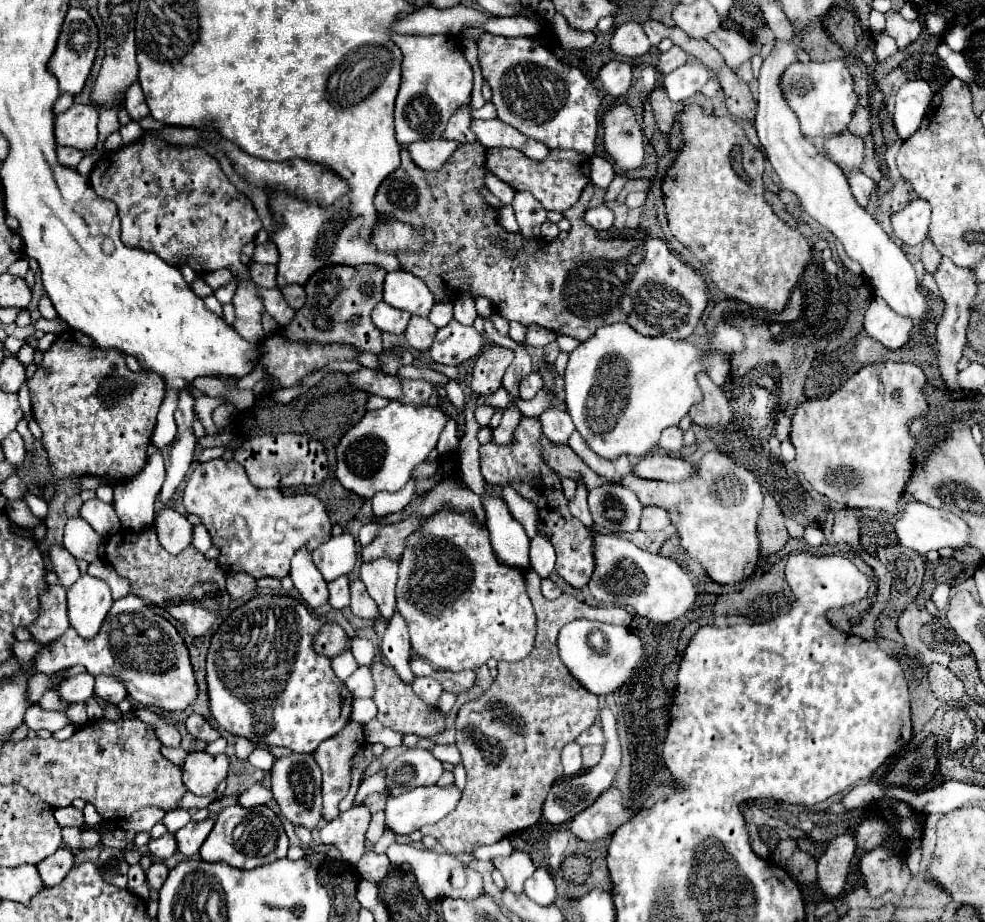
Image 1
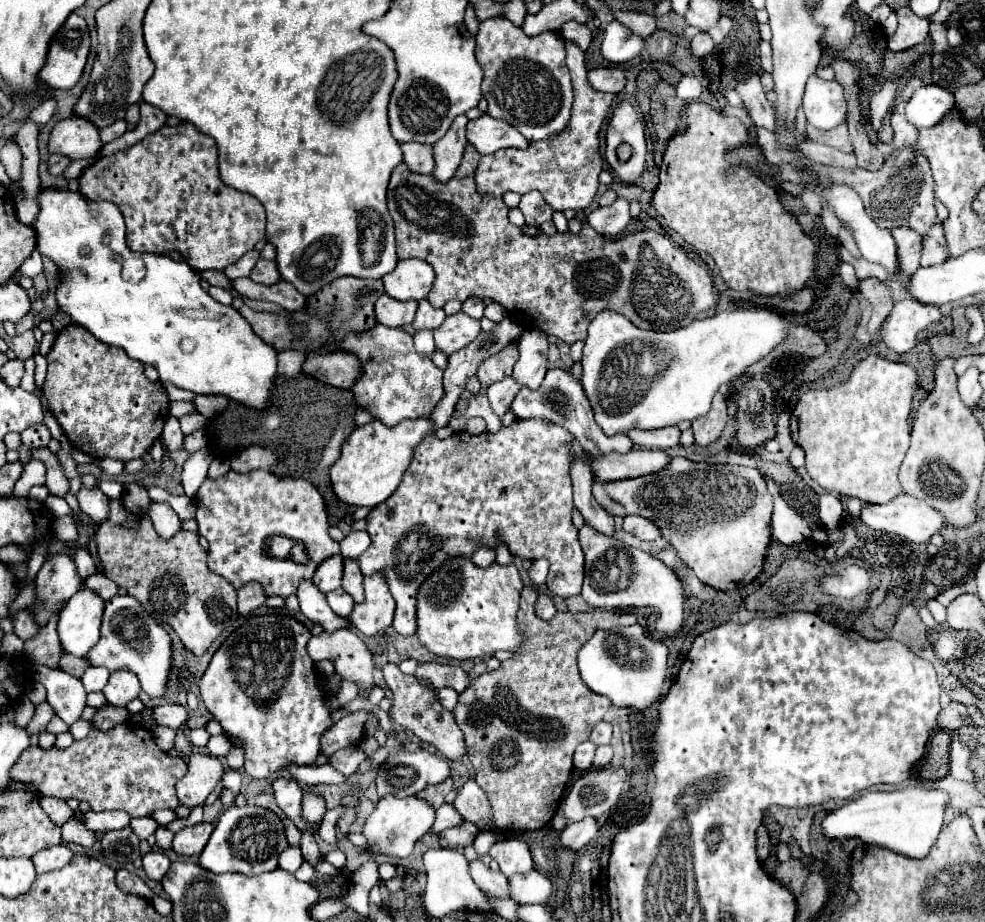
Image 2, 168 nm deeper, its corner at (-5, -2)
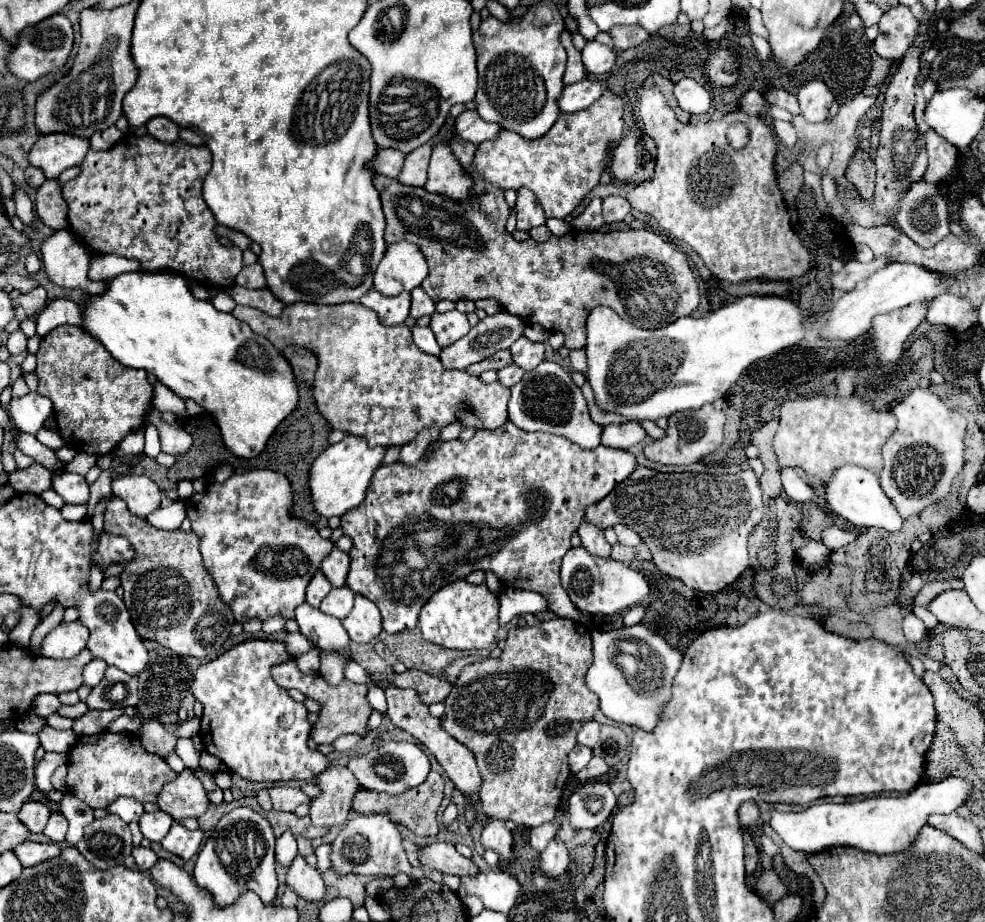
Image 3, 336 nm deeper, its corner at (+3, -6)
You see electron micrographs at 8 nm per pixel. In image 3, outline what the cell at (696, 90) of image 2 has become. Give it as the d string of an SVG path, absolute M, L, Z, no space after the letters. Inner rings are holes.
M682 79L674 85L674 97L678 101L678 105L692 113L692 115L698 115L698 113L706 113L708 107L710 107L710 95L708 91L696 83L694 79Z

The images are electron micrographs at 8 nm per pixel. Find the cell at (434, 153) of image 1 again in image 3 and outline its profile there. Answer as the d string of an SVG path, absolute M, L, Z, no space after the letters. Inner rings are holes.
M380 149L378 151L378 159L376 159L376 173L388 175L388 177L400 177L400 169L404 167L404 153L400 153L398 149Z

